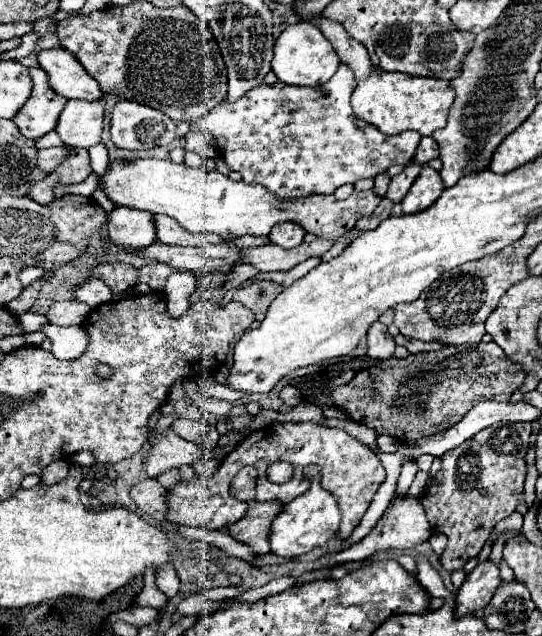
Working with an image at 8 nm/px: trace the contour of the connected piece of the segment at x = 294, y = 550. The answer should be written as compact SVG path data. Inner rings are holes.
M314 464L307 466L304 469L304 476L310 480L310 490L298 498L294 498L292 502L284 504L282 512L272 522L272 530L270 530L272 552L282 558L302 556L318 546L324 546L330 538L334 538L338 534L338 526L340 526L340 518L342 518L340 508L338 508L336 498L320 486L318 467Z

